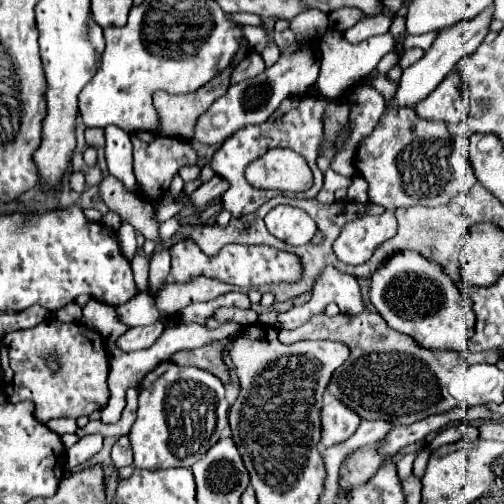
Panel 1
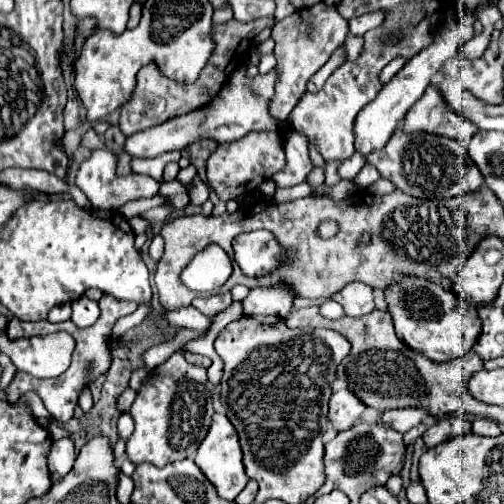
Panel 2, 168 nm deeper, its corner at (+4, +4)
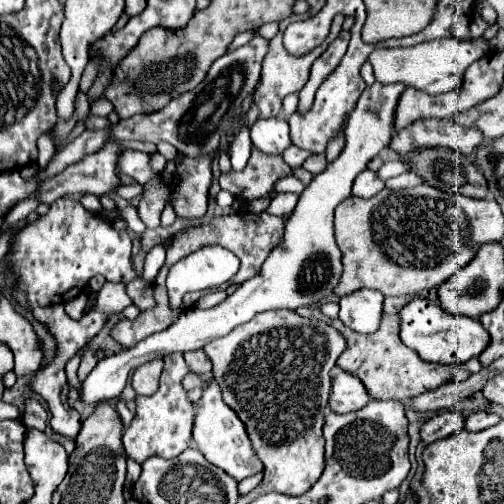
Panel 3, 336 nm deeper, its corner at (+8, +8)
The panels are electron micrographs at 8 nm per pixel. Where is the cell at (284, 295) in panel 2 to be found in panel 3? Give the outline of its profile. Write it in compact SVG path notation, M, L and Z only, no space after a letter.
M378 82L362 92L356 108L350 112L346 122L346 146L342 154L332 164L328 164L324 172L316 174L308 188L300 194L300 200L286 222L282 244L270 252L260 274L240 284L240 288L218 306L208 310L190 308L188 312L182 312L182 316L170 328L144 338L134 348L126 348L120 354L112 354L100 360L86 382L82 382L80 398L88 404L116 398L120 396L118 392L122 392L130 370L136 370L146 362L166 358L172 352L184 354L200 350L214 338L228 334L234 326L248 322L264 310L294 310L298 306L312 306L314 302L332 294L332 288L338 284L338 278L342 274L342 254L334 242L334 208L350 196L352 182L366 168L366 162L378 156L378 152L390 144L400 92L404 92L404 84L378 86Z

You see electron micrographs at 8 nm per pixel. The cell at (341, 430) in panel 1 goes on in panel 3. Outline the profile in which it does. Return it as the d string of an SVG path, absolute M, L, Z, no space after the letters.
M340 372L332 380L332 392L330 392L330 410L336 414L346 414L360 410L368 404L366 390L360 380L348 372Z

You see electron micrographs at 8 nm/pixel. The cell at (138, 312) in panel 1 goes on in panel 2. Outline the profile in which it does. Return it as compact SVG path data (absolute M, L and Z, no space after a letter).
M103 294L102 298L98 302L100 304L100 318L94 326L90 328L76 328L72 324L72 320L66 320L66 322L60 322L60 324L52 324L48 320L40 320L40 322L22 322L18 318L12 318L10 324L8 324L8 336L10 338L20 338L20 336L34 336L34 334L54 334L54 332L68 332L74 340L76 340L76 350L72 354L72 364L70 368L60 374L58 378L48 378L48 380L42 380L42 378L35 378L33 376L28 376L24 372L18 372L16 378L10 382L10 386L6 388L6 396L8 396L8 402L16 402L24 392L36 392L46 410L50 412L50 416L56 420L56 422L68 422L72 416L74 416L74 406L78 402L78 396L82 392L82 388L86 384L90 384L96 376L104 374L108 368L110 368L110 348L104 346L104 340L110 338L110 332L112 332L112 326L118 318L134 312L138 306L132 304L132 302L122 302L122 300L116 300L113 296L108 294Z

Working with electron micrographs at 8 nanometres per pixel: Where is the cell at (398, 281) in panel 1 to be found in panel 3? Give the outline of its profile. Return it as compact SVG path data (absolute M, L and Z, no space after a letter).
M414 296L402 310L400 310L400 338L402 342L412 348L424 362L438 362L438 364L464 364L488 346L490 336L482 328L476 318L460 318L444 312L440 304L424 298Z

